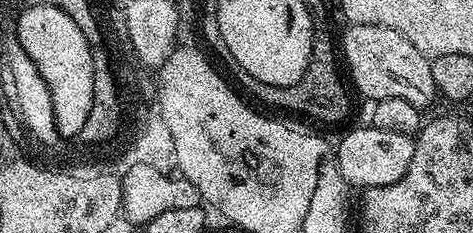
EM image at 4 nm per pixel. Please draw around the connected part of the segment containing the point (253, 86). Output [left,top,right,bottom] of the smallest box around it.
[249,26,349,124]

